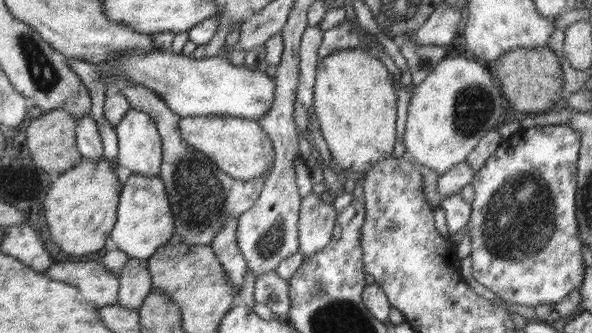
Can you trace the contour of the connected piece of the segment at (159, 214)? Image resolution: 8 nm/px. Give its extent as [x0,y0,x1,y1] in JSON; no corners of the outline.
[110,174,174,261]

